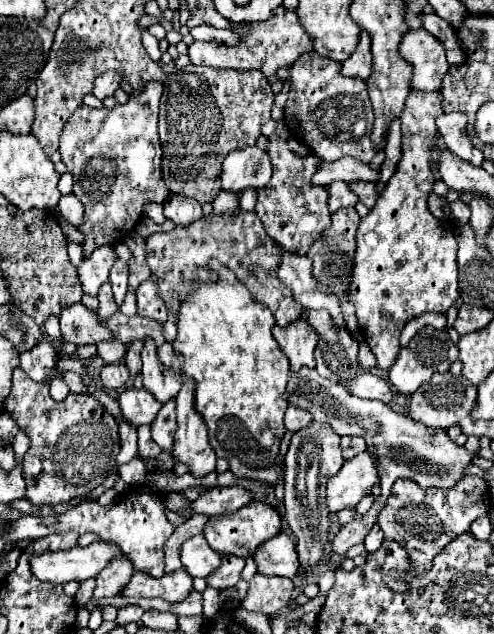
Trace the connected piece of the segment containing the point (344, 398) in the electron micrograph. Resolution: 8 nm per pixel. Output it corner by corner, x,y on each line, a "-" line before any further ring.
303,367
297,373
291,373
291,379
287,383
287,393
289,393
289,403
301,409
307,409
317,423
331,425
331,429
337,435
363,437
367,441
367,451
373,453
373,459
377,463
395,461
419,473
425,473
421,475
421,481
417,483
421,489
429,489
429,487
451,489
453,485
457,485
457,481
465,477
465,469
473,463
477,455
453,443
445,431
421,425
409,419
407,415
395,413
389,405
381,401
353,397
343,385
331,383
319,377
319,373
309,367

